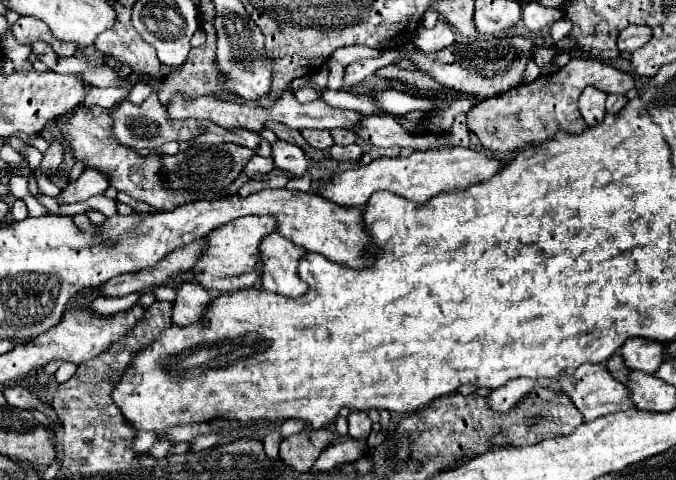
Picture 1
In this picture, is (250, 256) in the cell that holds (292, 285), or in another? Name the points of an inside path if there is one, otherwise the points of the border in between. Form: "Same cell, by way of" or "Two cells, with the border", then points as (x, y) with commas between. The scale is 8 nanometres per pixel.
Two cells, with the border (261, 288), (264, 261), (261, 256), (260, 245), (269, 234), (276, 231)

